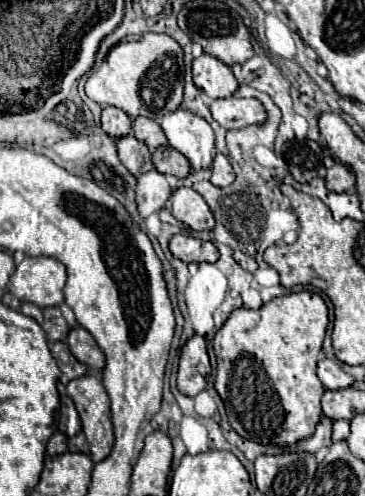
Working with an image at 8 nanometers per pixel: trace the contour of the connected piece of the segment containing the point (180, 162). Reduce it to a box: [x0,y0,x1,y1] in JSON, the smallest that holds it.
[153,146,191,178]

